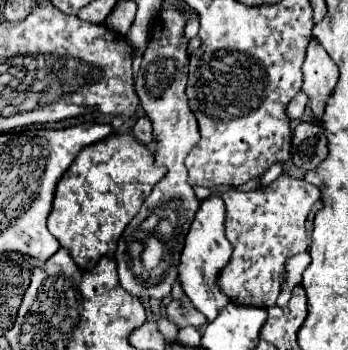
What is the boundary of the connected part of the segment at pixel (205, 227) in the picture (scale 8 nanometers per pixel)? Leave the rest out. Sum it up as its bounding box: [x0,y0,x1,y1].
[178,196,232,322]

